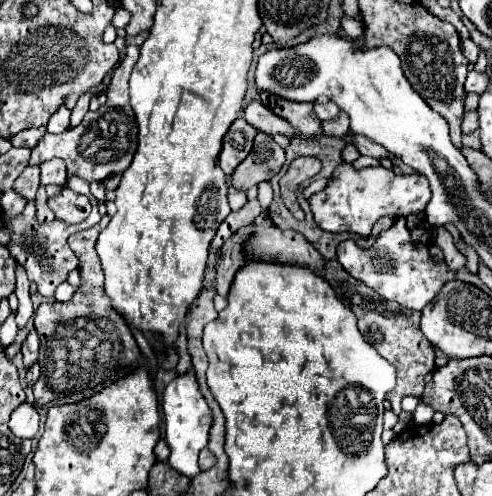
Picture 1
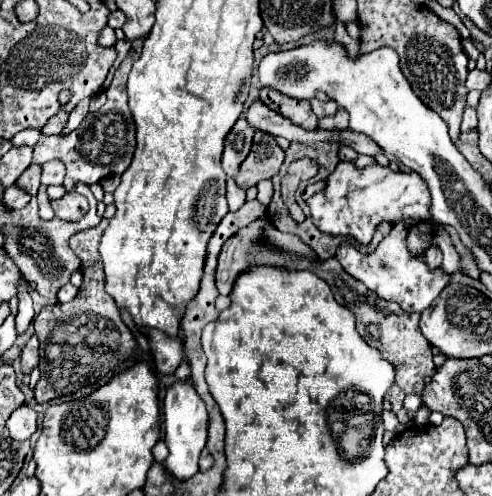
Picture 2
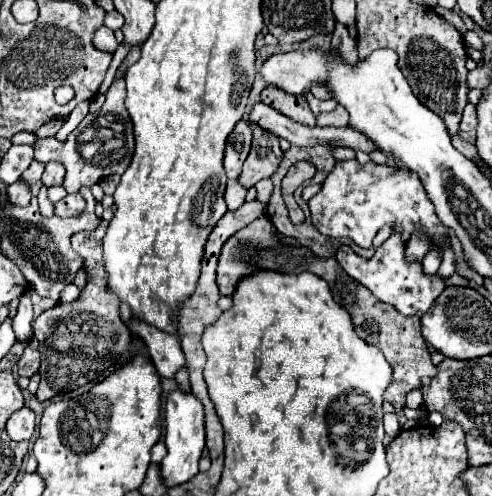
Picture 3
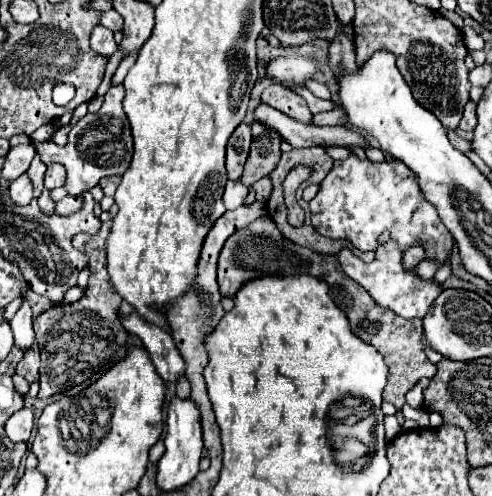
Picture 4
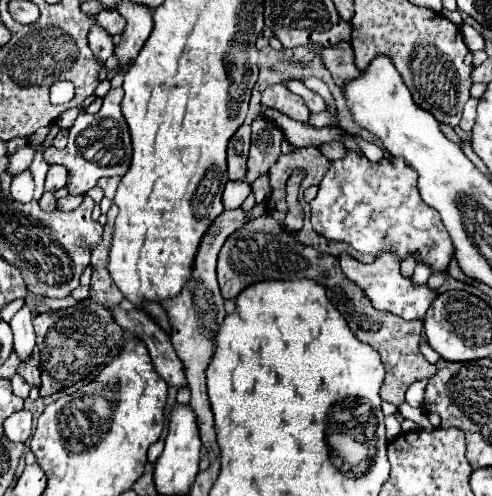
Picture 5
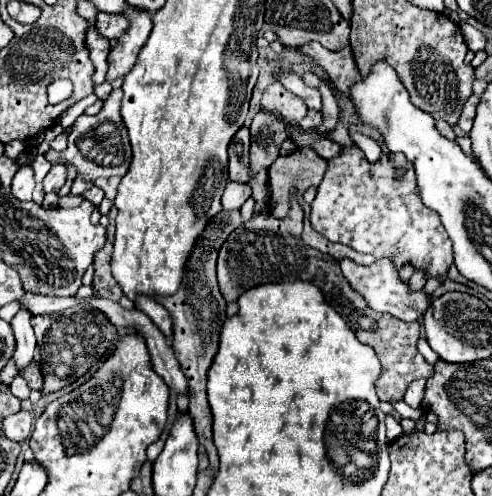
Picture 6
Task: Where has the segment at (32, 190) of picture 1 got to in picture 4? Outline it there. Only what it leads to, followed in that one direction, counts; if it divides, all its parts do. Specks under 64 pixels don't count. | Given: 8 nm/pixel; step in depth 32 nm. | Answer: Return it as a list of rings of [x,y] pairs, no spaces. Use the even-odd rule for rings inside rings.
[[[36,156],[26,172],[34,184],[34,198],[38,198],[44,190],[44,172],[46,172],[46,164],[40,160],[40,156]]]

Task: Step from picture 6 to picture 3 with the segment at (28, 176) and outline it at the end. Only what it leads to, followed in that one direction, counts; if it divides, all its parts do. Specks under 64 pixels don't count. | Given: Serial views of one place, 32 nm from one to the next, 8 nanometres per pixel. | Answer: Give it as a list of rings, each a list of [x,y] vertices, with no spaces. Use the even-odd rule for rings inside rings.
[[[20,178],[16,184],[10,184],[8,186],[8,200],[16,206],[26,206],[32,198],[32,192],[30,192],[30,186]]]

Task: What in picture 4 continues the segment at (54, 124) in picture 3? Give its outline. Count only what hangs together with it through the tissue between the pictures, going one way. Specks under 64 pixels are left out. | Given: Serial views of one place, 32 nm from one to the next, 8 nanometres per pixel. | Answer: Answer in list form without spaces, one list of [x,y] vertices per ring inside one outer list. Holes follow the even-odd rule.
[[[52,122],[52,124],[46,124],[46,126],[42,126],[42,128],[38,128],[30,138],[32,138],[32,144],[40,144],[40,142],[44,142],[44,140],[48,140],[48,138],[52,138],[52,134],[54,134],[54,128],[56,128],[58,124],[56,122]]]

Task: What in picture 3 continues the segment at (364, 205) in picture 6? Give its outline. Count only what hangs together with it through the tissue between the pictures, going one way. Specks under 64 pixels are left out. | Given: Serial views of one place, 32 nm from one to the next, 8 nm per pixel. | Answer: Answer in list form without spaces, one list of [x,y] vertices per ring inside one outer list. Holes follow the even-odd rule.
[[[356,158],[336,162],[334,170],[322,182],[320,192],[308,200],[308,206],[310,206],[310,214],[312,214],[312,224],[316,226],[316,230],[320,234],[324,234],[328,238],[350,238],[360,248],[370,248],[374,236],[384,226],[390,226],[394,232],[398,232],[398,236],[400,236],[400,240],[404,240],[404,244],[408,244],[408,240],[412,238],[414,232],[422,230],[424,236],[430,240],[430,250],[438,250],[440,254],[442,254],[442,238],[448,238],[448,228],[444,224],[440,224],[420,178],[402,166],[388,166],[388,164],[374,164],[374,162],[358,164]]]

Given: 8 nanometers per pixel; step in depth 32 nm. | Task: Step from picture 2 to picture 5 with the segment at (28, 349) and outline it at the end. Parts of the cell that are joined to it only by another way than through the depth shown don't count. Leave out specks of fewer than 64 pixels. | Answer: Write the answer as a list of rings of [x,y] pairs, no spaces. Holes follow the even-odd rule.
[[[32,356],[26,364],[22,362],[22,364],[18,366],[18,374],[20,374],[30,386],[40,386],[40,370],[38,370],[38,366],[40,366],[38,356]]]

